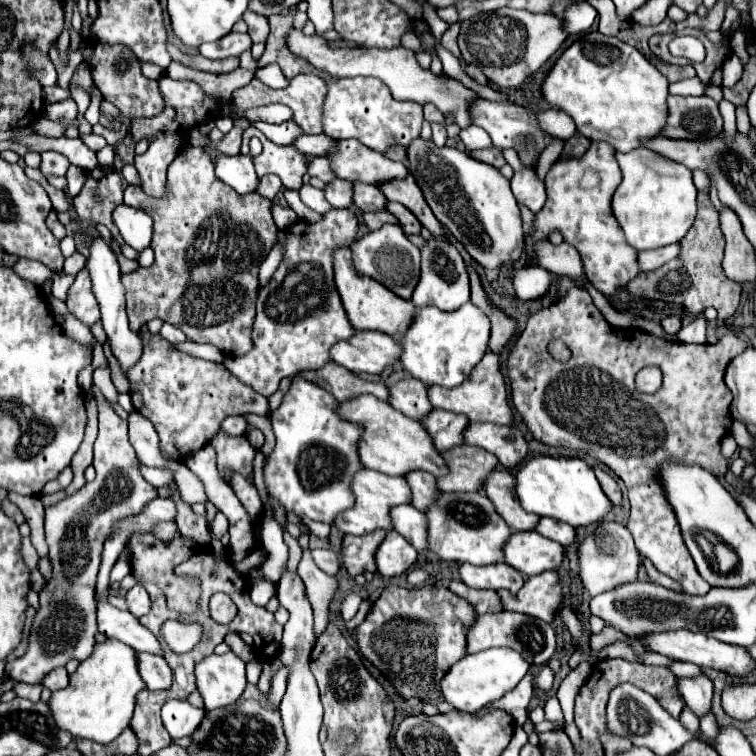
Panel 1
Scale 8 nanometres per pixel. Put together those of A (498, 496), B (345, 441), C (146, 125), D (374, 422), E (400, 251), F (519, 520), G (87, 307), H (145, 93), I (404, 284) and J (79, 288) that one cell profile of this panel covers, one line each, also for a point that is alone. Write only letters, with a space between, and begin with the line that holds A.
A F
B
C
D
E I
G J
H

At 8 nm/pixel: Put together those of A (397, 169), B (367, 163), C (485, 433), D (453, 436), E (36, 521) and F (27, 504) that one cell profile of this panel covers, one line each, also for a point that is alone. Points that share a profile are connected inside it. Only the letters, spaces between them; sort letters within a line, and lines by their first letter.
A B
C
D
E F

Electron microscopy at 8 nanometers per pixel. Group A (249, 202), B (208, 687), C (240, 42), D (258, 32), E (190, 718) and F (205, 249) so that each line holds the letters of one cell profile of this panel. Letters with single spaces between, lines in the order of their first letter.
A F
B
C
D
E

